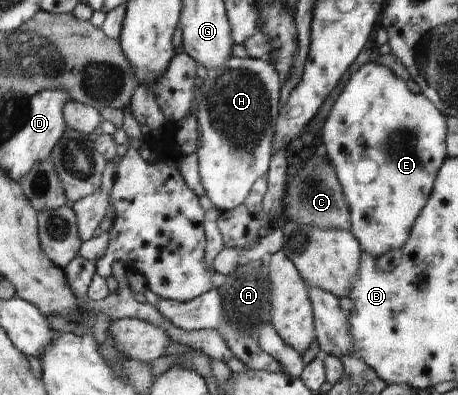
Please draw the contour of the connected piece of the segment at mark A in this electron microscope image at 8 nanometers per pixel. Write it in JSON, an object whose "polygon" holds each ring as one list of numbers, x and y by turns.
{"polygon":[[263,254,259,261,238,264,234,274,218,278,215,289,220,292,224,316,218,322,220,326,216,330,228,344,231,354,236,356,248,369,282,373,281,362,262,350,257,336,258,330,264,324,272,324,274,282,270,282,270,260,271,258,266,258,266,254]]}

